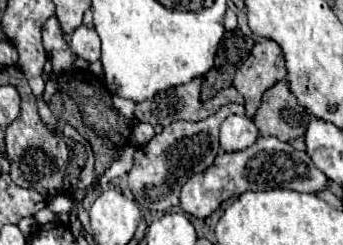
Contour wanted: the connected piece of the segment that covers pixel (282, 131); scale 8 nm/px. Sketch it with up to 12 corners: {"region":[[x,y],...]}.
{"region":[[278,81],[264,93],[254,123],[262,137],[306,133],[308,113]]}

